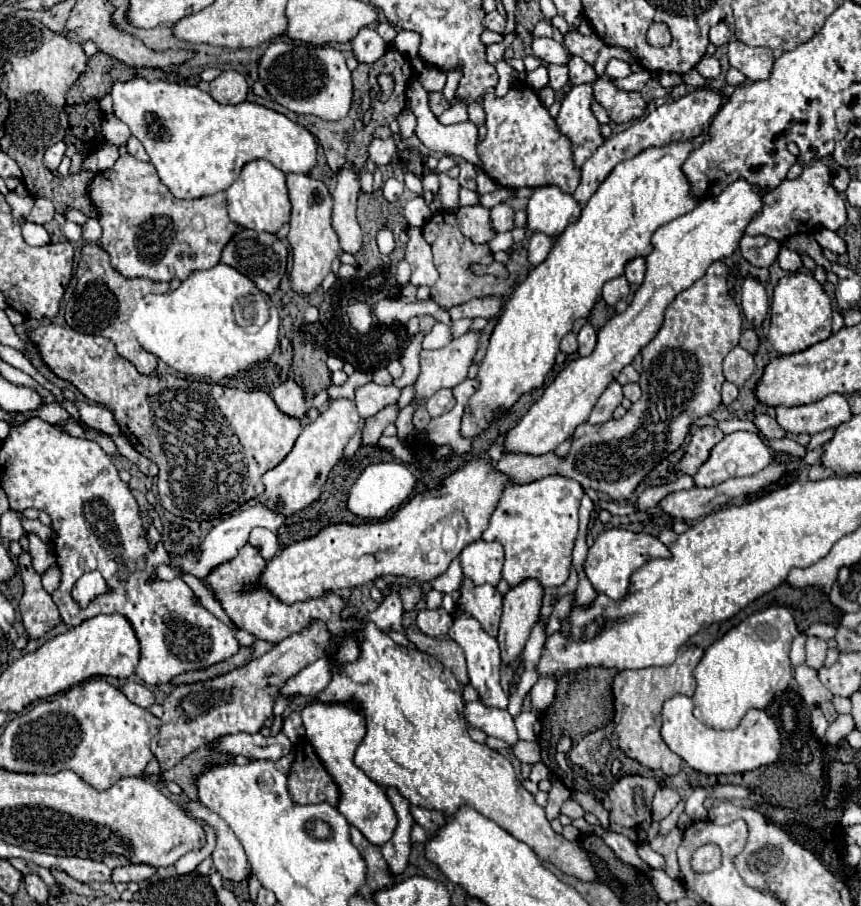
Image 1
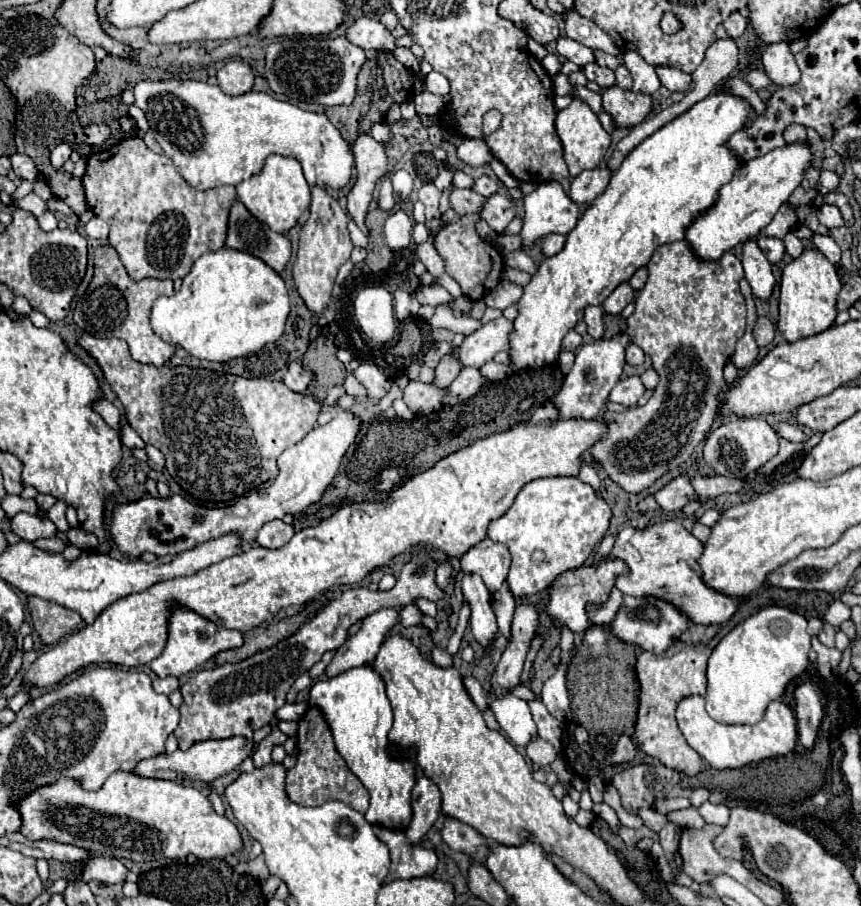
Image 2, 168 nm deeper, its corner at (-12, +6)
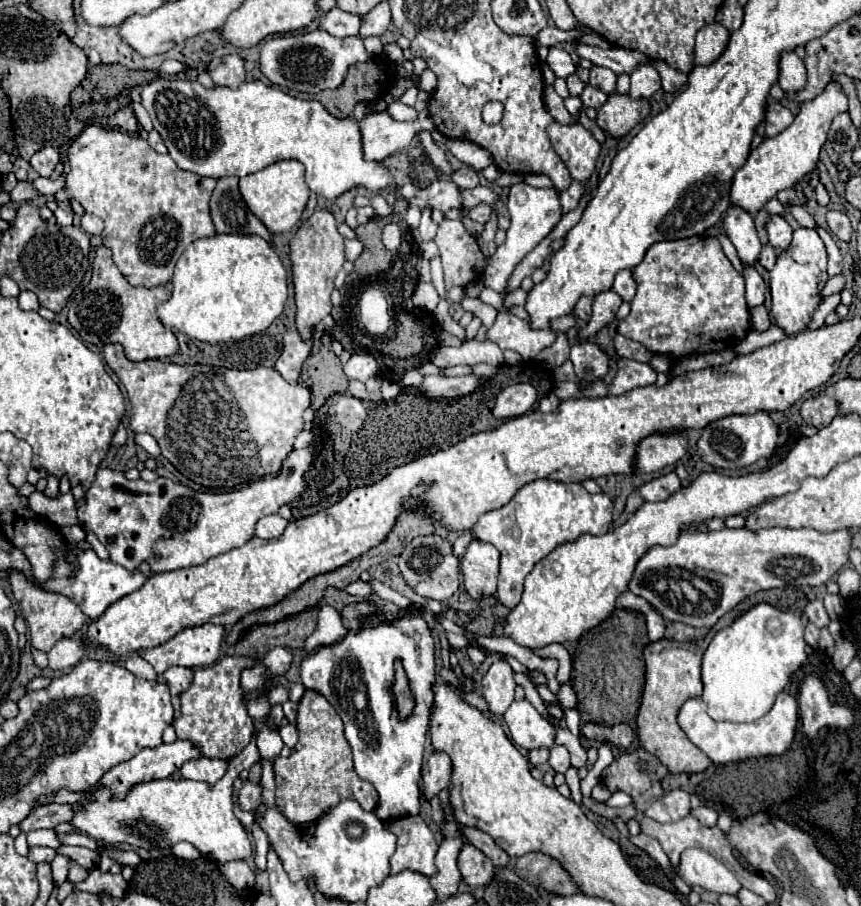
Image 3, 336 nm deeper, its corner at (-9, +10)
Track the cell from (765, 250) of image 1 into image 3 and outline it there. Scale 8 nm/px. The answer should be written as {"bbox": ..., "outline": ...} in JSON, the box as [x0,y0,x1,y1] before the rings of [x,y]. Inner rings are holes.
{"bbox":[757,244,777,270],"outline":[[[765,244],[763,250],[761,250],[761,254],[759,254],[759,258],[757,258],[757,262],[759,262],[765,270],[771,270],[773,264],[775,264],[775,260],[777,260],[777,256],[775,256],[773,246],[771,246],[771,244]]]}

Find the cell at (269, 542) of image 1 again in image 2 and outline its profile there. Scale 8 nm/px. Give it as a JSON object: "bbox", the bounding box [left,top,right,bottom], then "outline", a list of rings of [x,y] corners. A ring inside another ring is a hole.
{"bbox":[256,520,294,548],"outline":[[[272,520],[258,530],[256,544],[262,548],[282,548],[284,544],[290,542],[292,536],[294,536],[294,528],[290,524],[284,524],[282,520]]]}

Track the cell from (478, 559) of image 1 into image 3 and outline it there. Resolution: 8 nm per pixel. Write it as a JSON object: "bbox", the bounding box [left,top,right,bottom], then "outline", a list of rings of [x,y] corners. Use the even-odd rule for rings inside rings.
{"bbox":[461,540,499,600],"outline":[[[473,540],[461,558],[463,586],[471,600],[481,600],[483,596],[491,596],[497,590],[497,574],[499,574],[499,550],[491,544]]]}

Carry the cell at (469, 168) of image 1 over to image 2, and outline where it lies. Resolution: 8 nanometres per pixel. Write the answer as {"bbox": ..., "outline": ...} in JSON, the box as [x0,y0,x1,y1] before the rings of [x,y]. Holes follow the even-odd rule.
{"bbox":[474,176,498,196],"outline":[[[480,176],[478,180],[476,180],[476,184],[474,184],[474,190],[478,192],[478,194],[482,194],[482,196],[492,196],[492,194],[496,194],[498,192],[498,186],[496,186],[496,182],[492,180],[492,178],[488,178],[488,176]]]}

